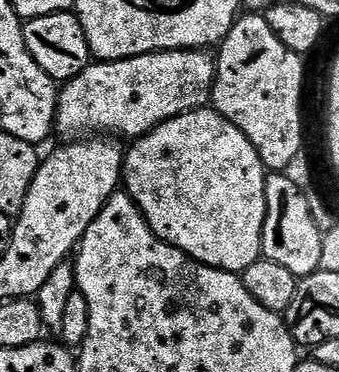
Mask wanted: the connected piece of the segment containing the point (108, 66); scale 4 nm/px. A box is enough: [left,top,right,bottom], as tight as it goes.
[55,50,217,140]

